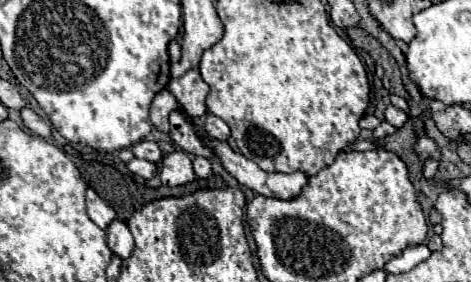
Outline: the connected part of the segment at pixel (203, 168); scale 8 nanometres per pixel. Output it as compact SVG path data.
M197 156L195 162L193 162L193 170L197 174L197 178L209 178L213 172L211 172L211 162L203 156Z

